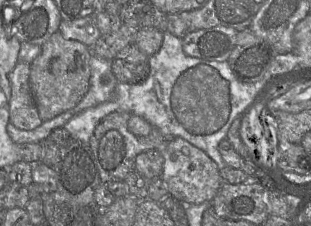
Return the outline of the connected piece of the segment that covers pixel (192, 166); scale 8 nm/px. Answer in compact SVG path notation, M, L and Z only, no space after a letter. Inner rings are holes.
M175 137L169 138L161 153L163 156L161 179L170 196L184 206L199 205L213 200L224 182L222 182L217 164L206 152L181 137Z

